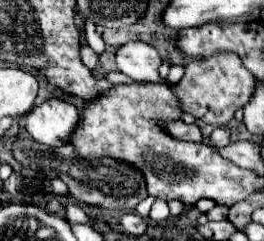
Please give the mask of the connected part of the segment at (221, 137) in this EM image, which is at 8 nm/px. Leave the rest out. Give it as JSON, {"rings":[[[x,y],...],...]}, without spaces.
{"rings":[[[214,129],[212,133],[210,133],[210,143],[216,147],[216,149],[222,149],[222,147],[226,147],[228,143],[230,143],[230,133],[226,131],[226,129]]]}

